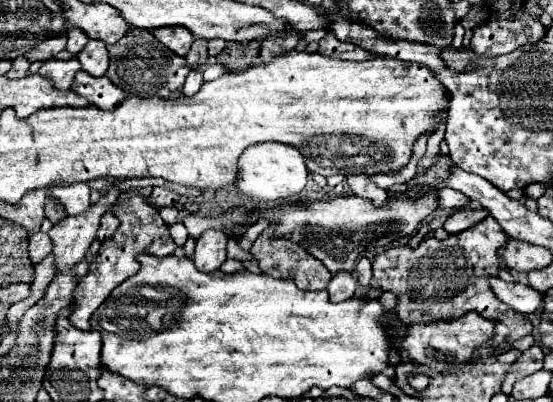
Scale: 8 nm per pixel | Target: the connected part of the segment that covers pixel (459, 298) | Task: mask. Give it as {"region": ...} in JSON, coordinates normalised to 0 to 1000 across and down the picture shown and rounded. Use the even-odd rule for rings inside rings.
{"region":[[[879,540],[879,550],[868,550],[864,560],[857,560],[857,570],[843,570],[828,585],[810,585],[803,600],[792,600],[788,590],[774,590],[774,595],[759,600],[756,614],[738,614],[738,609],[705,614],[694,629],[684,629],[673,649],[676,684],[673,684],[669,714],[705,724],[720,739],[712,779],[731,813],[741,813],[745,803],[817,799],[821,789],[832,794],[843,779],[861,774],[864,784],[893,799],[893,838],[882,853],[893,858],[893,848],[904,848],[904,843],[908,848],[933,848],[933,843],[962,828],[962,803],[955,789],[929,779],[922,764],[915,764],[908,749],[901,749],[901,739],[893,734],[893,724],[882,704],[886,689],[901,689],[901,674],[904,674],[901,624],[908,619],[908,609],[915,609],[915,600],[919,600],[919,585],[908,575],[901,550],[893,550],[890,540]]]}

